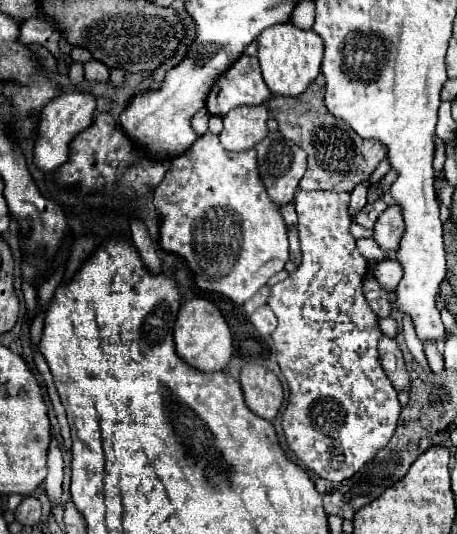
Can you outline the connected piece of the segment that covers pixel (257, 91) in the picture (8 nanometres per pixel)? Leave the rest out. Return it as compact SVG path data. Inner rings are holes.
M243 54L211 88L207 110L213 116L225 116L229 110L243 104L263 104L271 96L261 78L257 56Z

